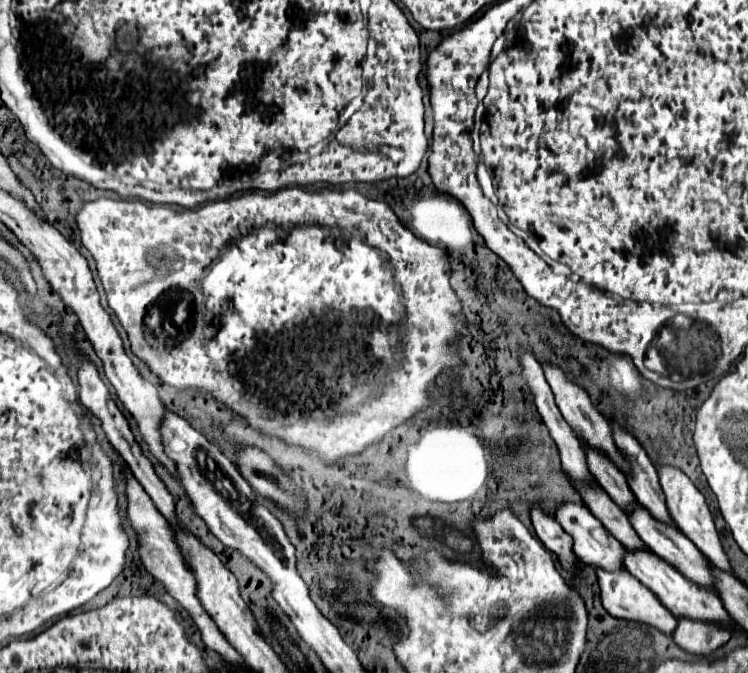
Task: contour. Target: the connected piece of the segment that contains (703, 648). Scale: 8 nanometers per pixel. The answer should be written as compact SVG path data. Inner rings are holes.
M680 619L672 635L674 643L690 655L710 655L728 643L732 631L702 621Z

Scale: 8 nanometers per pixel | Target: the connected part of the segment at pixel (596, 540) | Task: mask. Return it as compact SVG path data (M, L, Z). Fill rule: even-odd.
M576 503L560 505L556 513L556 521L574 539L574 553L578 555L580 561L604 571L624 571L624 565L620 565L620 557L624 557L624 545L616 541L616 537L612 537L608 529L604 529L604 525L590 513L588 507Z

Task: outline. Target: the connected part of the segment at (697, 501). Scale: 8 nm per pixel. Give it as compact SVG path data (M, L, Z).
M660 465L658 467L658 475L660 475L660 485L662 485L662 491L666 495L666 505L668 505L668 511L672 515L672 519L676 521L676 525L682 529L682 533L718 567L718 569L724 569L728 573L732 573L732 567L728 565L728 555L724 553L722 545L720 545L720 537L718 537L718 531L714 527L714 519L710 515L710 509L704 501L704 495L696 489L696 485L676 467L668 467L668 465Z

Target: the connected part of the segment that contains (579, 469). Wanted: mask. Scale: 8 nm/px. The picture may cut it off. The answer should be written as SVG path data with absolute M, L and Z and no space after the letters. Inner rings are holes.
M528 351L522 353L520 363L522 363L522 367L524 367L524 377L526 377L526 381L528 381L530 389L532 389L532 393L534 393L534 403L536 403L536 407L538 407L538 411L540 411L540 415L542 415L546 427L550 429L552 439L554 439L556 445L558 445L558 451L560 451L560 457L562 457L562 469L564 469L574 481L584 481L584 483L588 483L588 485L594 485L594 483L596 483L596 477L594 477L594 475L590 473L590 469L588 469L586 451L582 449L580 439L578 439L576 433L570 429L570 425L564 421L564 417L560 417L560 411L558 411L558 407L556 407L556 403L554 403L554 393L552 393L552 389L548 387L548 383L546 383L546 379L544 379L544 371L542 371L540 363L538 363L538 361L532 357L532 353L528 353Z

